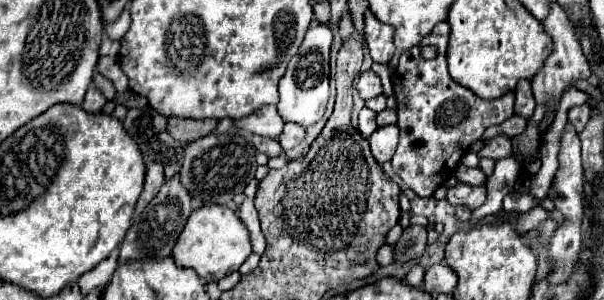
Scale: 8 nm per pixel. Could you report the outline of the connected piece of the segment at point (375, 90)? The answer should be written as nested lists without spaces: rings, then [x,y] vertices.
[[[373,71],[361,73],[361,77],[359,77],[359,81],[357,81],[357,91],[359,91],[359,97],[361,97],[363,101],[367,101],[367,99],[371,99],[371,97],[377,97],[377,95],[383,93],[383,89],[381,89],[381,79],[379,79]]]

